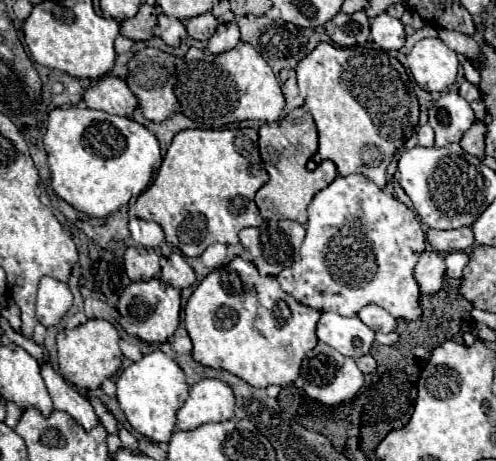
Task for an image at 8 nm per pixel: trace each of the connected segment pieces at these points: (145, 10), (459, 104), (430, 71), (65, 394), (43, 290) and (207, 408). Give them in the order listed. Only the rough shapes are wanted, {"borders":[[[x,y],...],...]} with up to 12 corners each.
{"borders":[[[143,3],[121,23],[121,35],[133,41],[153,37],[157,11]],[[459,93],[429,109],[435,147],[461,141],[475,113]],[[421,39],[407,55],[417,85],[433,95],[457,77],[457,53]],[[51,363],[41,365],[57,411],[85,431],[99,425],[89,399],[73,389]],[[43,277],[37,319],[53,327],[73,305],[67,283]],[[219,379],[191,387],[177,427],[227,421],[235,395]]]}

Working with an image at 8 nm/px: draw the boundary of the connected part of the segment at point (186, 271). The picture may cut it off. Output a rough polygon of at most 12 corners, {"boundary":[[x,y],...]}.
{"boundary":[[181,253],[165,257],[159,277],[175,289],[195,283]]}

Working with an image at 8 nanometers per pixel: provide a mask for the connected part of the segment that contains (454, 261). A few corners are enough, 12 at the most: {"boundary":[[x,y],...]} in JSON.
{"boundary":[[461,251],[445,255],[447,277],[459,279],[467,265]]}

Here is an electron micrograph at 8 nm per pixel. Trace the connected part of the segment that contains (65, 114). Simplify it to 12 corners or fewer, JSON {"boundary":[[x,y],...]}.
{"boundary":[[49,113],[53,191],[89,217],[143,193],[159,141],[129,117]]}

